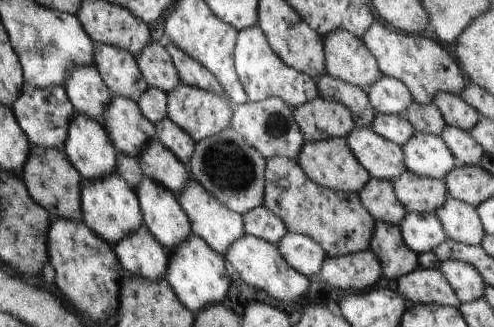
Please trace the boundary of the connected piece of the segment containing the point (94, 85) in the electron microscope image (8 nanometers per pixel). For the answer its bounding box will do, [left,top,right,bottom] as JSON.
[63,63,113,120]

